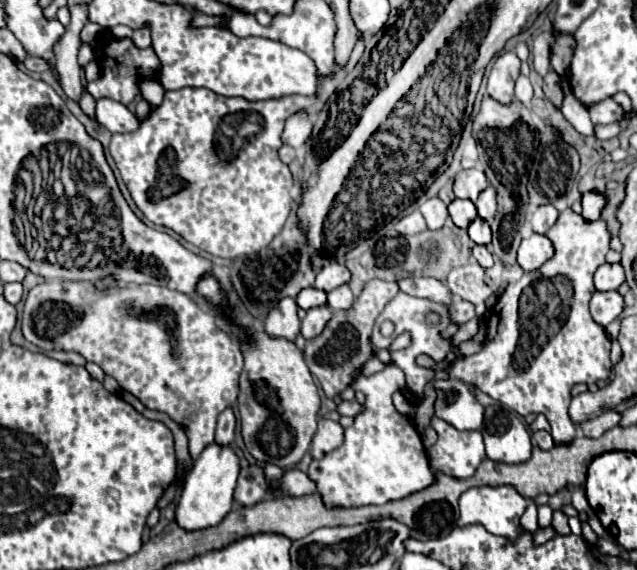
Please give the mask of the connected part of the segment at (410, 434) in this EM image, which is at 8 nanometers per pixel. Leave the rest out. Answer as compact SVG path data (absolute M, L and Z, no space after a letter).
M386 365L384 371L376 375L358 375L352 381L352 389L358 389L366 395L364 411L354 417L354 423L344 429L344 443L324 455L320 461L312 461L308 467L308 477L316 483L316 491L322 497L322 503L332 507L362 507L362 505L384 505L388 501L404 499L412 493L418 493L434 483L434 471L428 465L428 455L422 445L422 437L406 415L400 415L392 405L392 393L404 387L404 373L398 367Z

